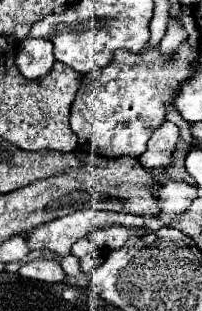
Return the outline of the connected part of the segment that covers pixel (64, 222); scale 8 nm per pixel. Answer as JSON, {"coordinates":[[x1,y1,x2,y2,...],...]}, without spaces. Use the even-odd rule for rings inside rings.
{"coordinates":[[78,211,60,219,54,219,50,223,44,223,30,231,28,243,32,249,52,249,58,255,68,255,72,243,76,243,80,237,88,235,94,227,104,227,110,223,122,223,128,227,144,227,142,217,134,215,118,215,108,211]]}

